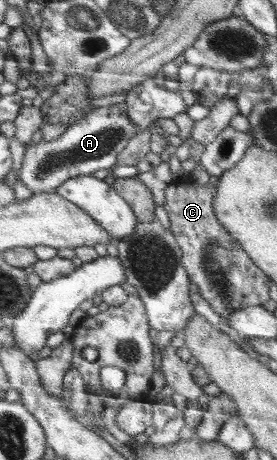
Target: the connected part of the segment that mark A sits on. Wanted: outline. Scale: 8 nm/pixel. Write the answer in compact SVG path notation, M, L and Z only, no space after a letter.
M123 103L93 108L89 115L79 118L75 125L67 128L54 141L44 141L38 135L24 146L24 157L19 180L33 194L55 192L65 181L81 175L90 175L101 169L115 167L117 156L127 146L129 140L141 131L129 121Z

